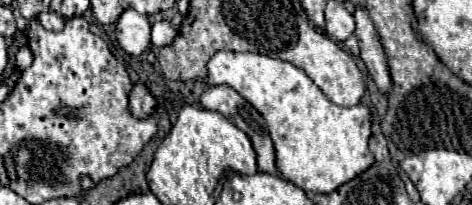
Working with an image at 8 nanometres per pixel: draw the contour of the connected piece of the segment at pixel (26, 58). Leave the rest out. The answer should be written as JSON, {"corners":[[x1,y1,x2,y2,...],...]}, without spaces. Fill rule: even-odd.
{"corners":[[22,46,20,52,16,54,16,68,18,68,18,70,24,70,24,68,28,68,30,64,32,64,32,52,30,52,28,46]]}

